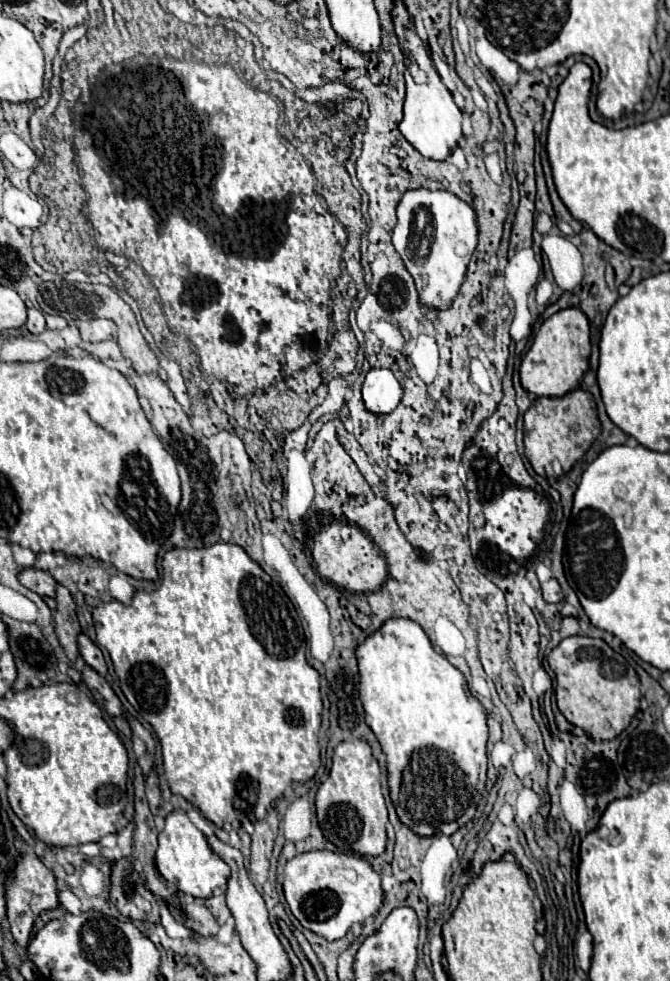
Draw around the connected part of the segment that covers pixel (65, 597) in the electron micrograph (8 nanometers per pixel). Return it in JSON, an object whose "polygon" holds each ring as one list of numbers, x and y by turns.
{"polygon":[[57,585,57,609,53,611,53,619,55,619,55,635,65,651,65,655,75,661,79,655,77,649,77,633,81,631,81,625,77,621,75,615,75,601,69,595,69,591,63,585]]}

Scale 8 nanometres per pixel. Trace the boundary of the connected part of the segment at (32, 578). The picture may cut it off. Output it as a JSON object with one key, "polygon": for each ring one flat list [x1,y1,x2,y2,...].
{"polygon":[[23,569,19,571,19,581,21,585,25,585,27,589,39,593,39,595,47,595,53,597,55,595,55,579,41,569]]}

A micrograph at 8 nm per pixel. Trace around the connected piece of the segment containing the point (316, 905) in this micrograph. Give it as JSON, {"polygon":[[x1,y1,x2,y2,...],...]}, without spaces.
{"polygon":[[313,851,289,859,285,865,283,891,297,921,327,941,337,941,345,937,355,923,363,925,369,917,375,917,383,899,379,875,365,859,331,851]]}

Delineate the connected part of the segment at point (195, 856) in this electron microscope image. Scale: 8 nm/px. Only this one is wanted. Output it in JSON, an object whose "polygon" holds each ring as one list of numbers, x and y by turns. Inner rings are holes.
{"polygon":[[175,811,165,819,165,827,159,833,159,849,155,855,159,873,173,883,181,893,195,899,207,899,217,887,223,887,229,879,229,867,209,849,205,835,189,821,187,813]]}

